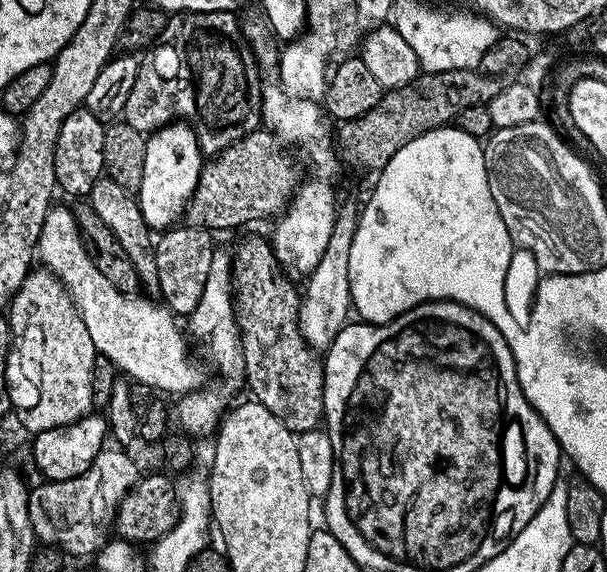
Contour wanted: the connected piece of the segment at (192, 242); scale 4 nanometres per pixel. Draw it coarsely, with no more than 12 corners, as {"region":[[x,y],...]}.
{"region":[[175,225],[154,248],[157,294],[175,316],[200,305],[216,248],[205,227]]}

